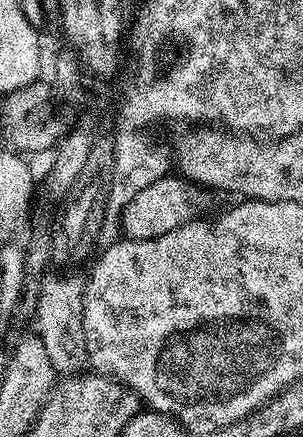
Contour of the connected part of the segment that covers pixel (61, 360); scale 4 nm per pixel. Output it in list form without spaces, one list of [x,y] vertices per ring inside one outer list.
[[[68,272],[56,273],[60,274],[45,273],[40,282],[34,330],[42,344],[46,344],[46,356],[50,356],[50,364],[54,364],[57,375],[72,376],[83,371],[88,361],[88,337],[84,331],[85,279],[71,278]]]

